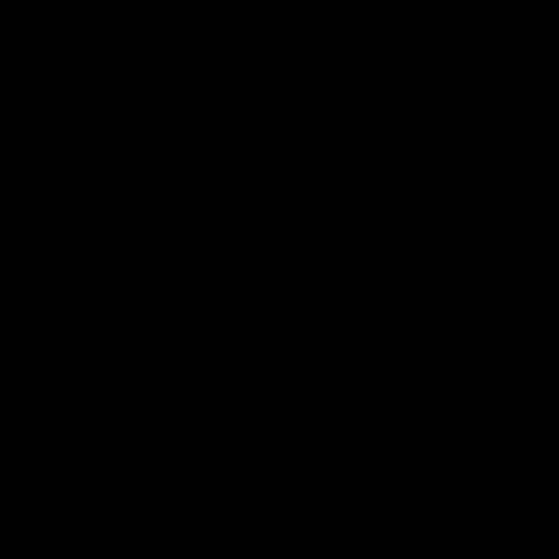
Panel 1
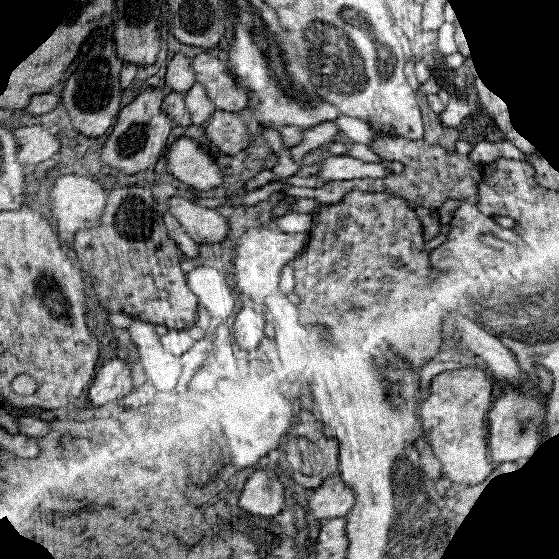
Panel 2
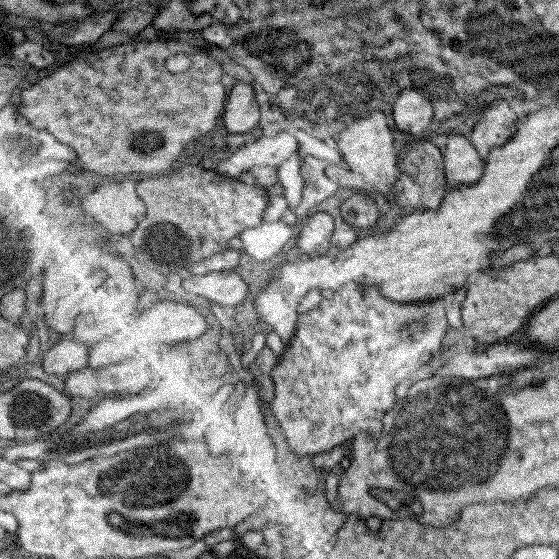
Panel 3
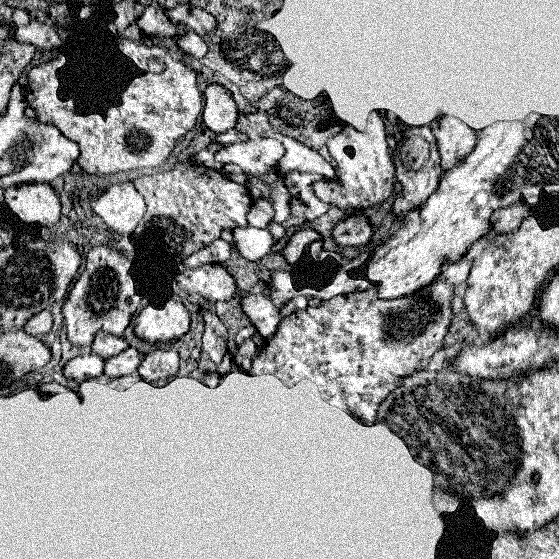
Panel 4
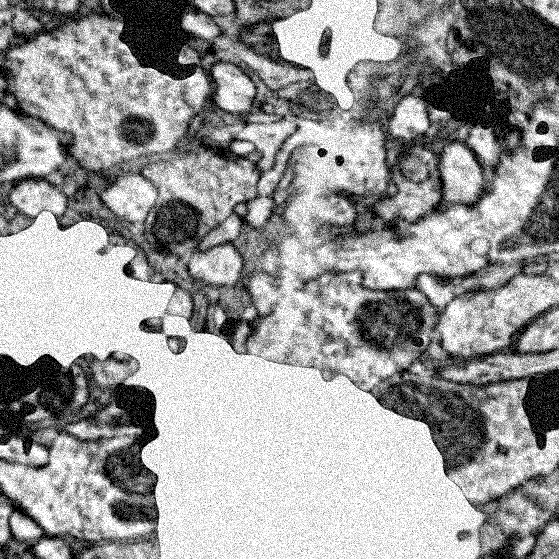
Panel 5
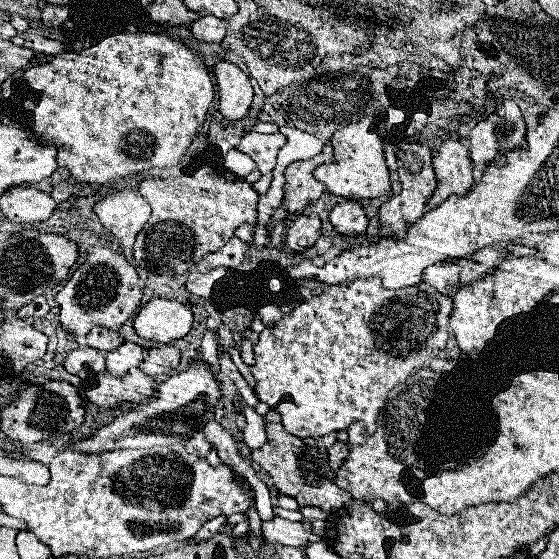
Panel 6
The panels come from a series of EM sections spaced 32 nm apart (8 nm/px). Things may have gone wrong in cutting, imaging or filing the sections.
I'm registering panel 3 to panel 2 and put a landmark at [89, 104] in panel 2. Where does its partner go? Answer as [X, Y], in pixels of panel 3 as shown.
[10, 241]

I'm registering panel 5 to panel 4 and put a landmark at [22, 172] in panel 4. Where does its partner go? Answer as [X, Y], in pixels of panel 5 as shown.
[19, 167]

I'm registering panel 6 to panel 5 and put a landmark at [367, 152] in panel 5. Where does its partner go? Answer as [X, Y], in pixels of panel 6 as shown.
[367, 147]

